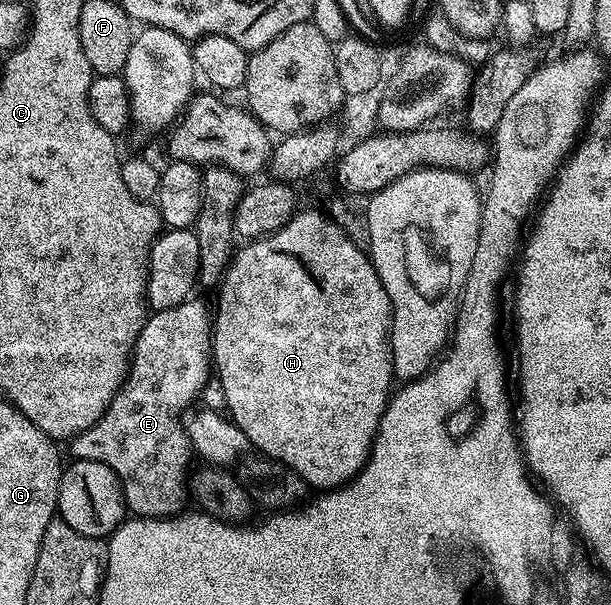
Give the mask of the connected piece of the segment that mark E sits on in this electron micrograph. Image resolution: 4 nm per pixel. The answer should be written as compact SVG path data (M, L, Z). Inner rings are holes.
M190 297L171 309L153 311L148 316L133 346L133 357L125 385L117 390L111 405L81 435L68 444L73 459L94 459L107 465L121 482L125 494L125 506L134 516L142 519L168 519L179 516L186 510L185 498L191 495L191 468L189 462L195 459L186 424L180 415L199 396L211 378L211 356L213 353L213 315L211 307L198 297Z

